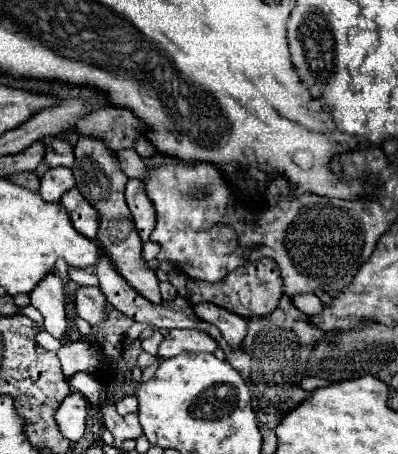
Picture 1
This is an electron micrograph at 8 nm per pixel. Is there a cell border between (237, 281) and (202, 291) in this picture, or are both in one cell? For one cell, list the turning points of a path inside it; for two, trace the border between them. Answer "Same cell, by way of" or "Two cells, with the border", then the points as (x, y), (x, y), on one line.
Same cell, by way of (221, 288)

